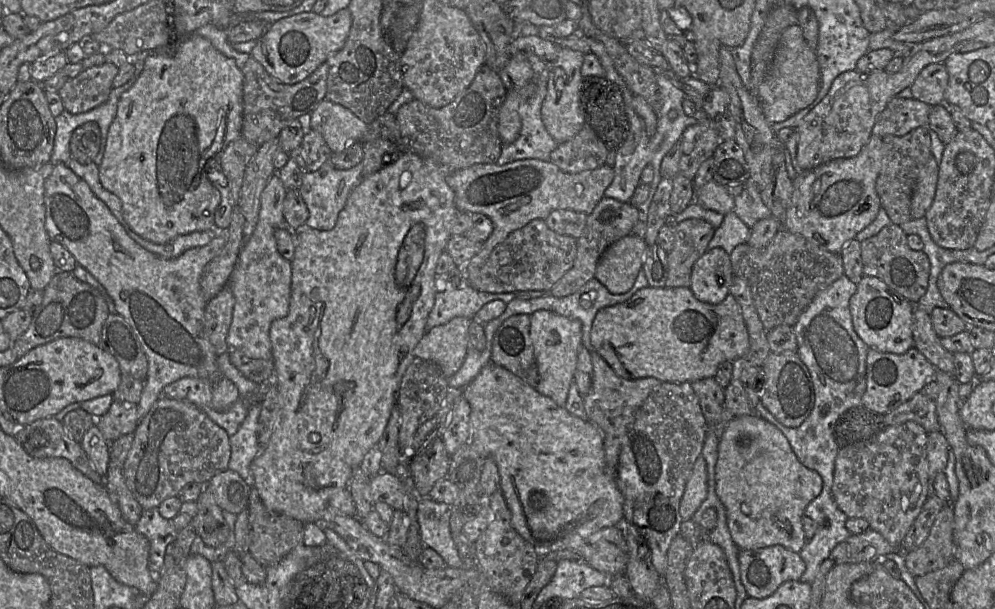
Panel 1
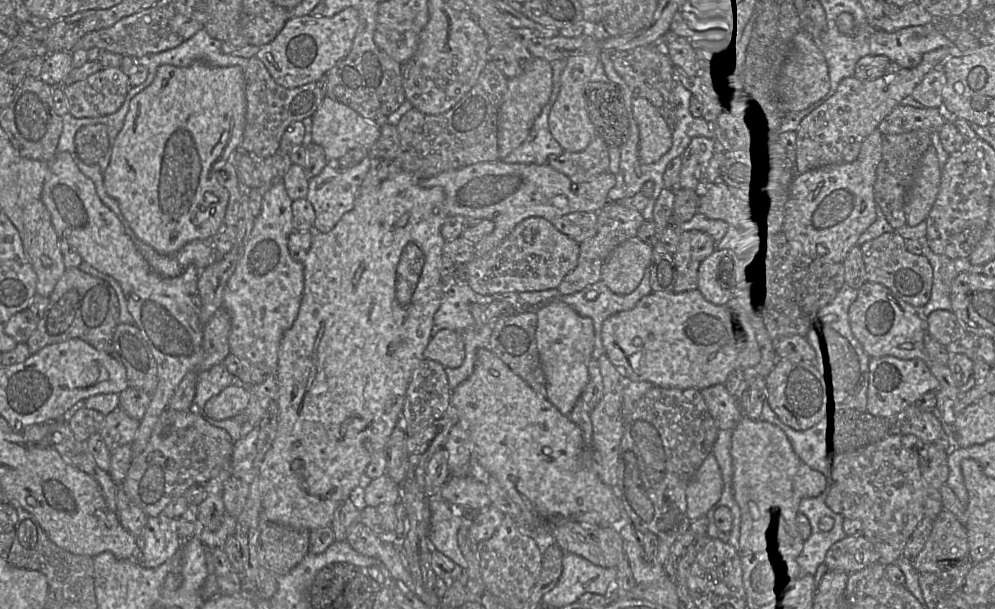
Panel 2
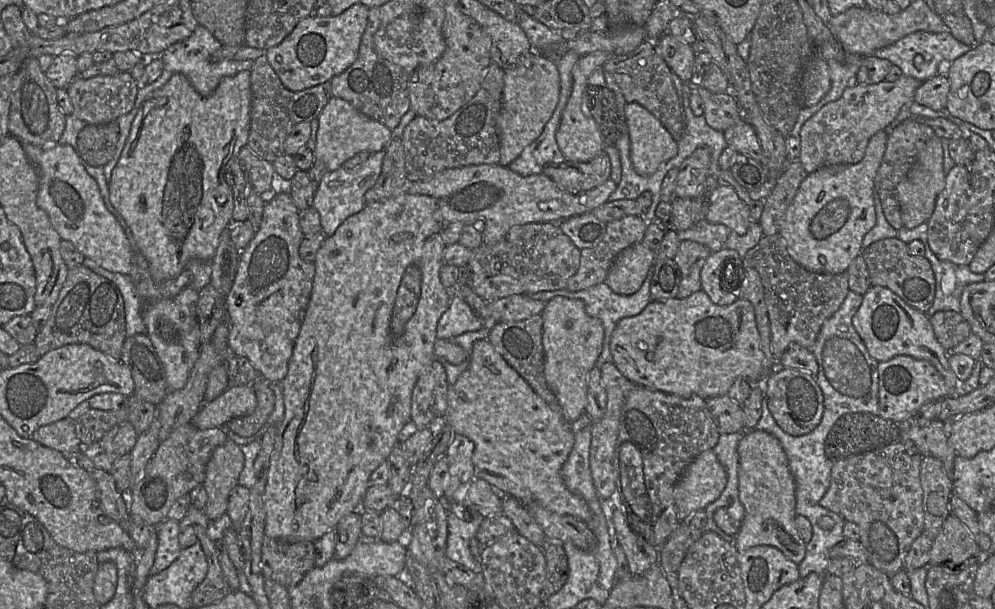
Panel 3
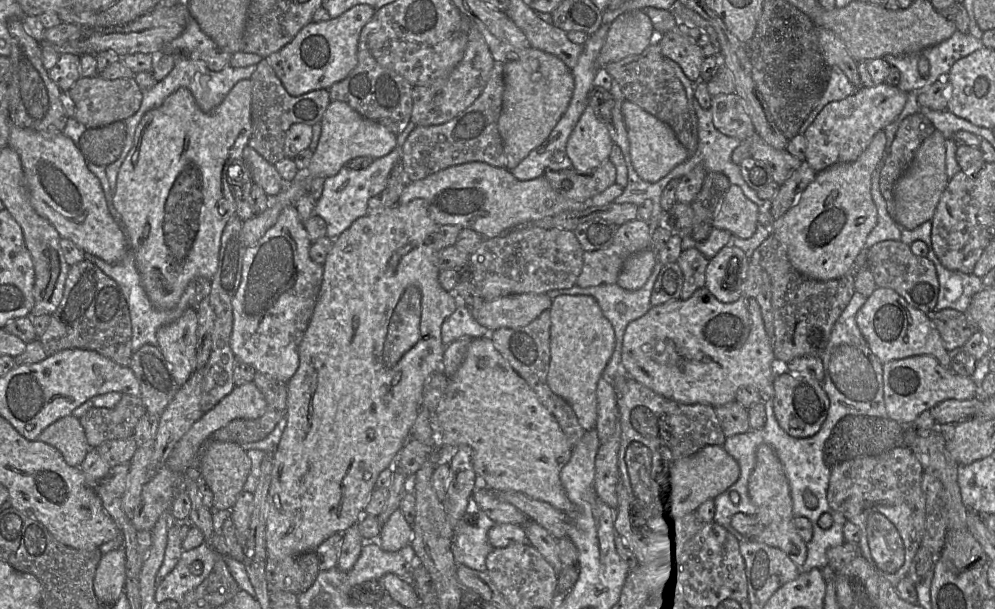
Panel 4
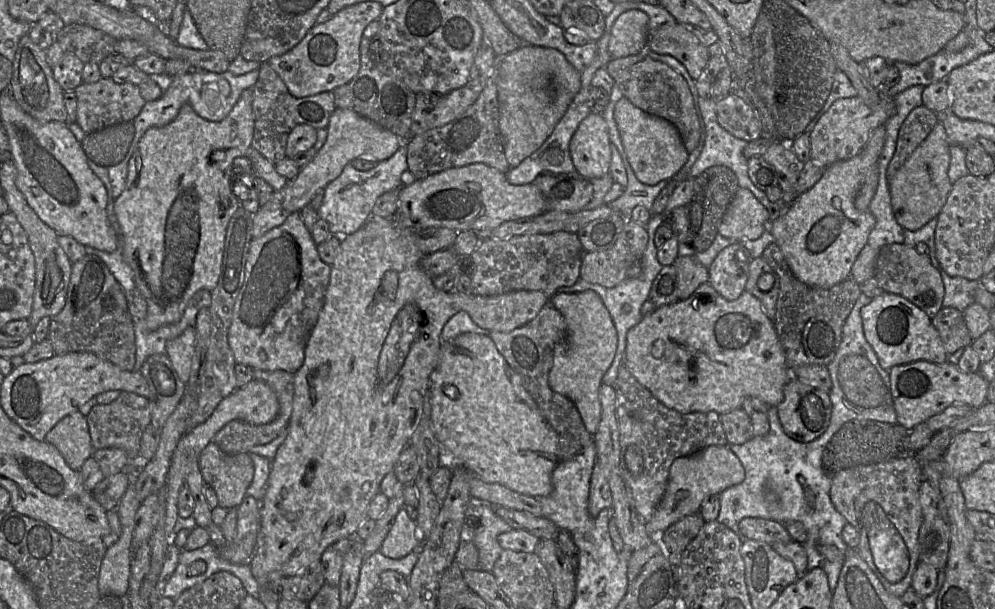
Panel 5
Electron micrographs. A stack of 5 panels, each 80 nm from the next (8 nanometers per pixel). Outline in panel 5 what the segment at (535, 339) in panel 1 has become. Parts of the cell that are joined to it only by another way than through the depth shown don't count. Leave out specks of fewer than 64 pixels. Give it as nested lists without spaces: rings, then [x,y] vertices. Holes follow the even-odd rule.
[[[594,291],[556,293],[551,302],[566,323],[564,338],[555,345],[549,385],[554,392],[568,397],[577,407],[587,431],[595,435],[602,416],[599,389],[618,347],[618,333],[600,296]]]

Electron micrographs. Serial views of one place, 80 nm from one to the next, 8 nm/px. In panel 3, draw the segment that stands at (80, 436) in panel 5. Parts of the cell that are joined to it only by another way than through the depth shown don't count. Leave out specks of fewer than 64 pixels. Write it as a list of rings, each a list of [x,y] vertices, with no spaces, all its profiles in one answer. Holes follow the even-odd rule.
[[[64,418],[36,430],[32,440],[57,450],[69,461],[74,461],[83,451],[83,445],[76,434],[75,420]]]

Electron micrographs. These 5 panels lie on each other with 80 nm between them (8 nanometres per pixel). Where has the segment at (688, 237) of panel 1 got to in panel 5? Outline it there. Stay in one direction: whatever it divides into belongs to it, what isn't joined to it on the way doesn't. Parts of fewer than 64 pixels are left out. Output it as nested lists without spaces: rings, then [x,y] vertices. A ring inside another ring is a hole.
[[[679,255],[674,262],[678,276],[679,300],[689,299],[702,284],[708,283],[708,268],[695,255]]]

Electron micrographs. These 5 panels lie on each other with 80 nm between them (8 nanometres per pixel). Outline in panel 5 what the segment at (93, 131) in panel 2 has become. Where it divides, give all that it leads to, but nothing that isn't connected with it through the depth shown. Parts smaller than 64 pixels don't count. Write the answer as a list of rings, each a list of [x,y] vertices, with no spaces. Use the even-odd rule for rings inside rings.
[[[133,120],[122,122],[87,133],[81,141],[81,147],[90,161],[109,168],[125,158],[134,136]]]

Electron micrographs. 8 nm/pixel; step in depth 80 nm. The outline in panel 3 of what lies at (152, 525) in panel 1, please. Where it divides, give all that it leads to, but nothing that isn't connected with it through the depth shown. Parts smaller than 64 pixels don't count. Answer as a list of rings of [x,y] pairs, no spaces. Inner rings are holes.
[[[166,518],[153,528],[158,537],[158,546],[150,575],[157,574],[169,567],[179,556],[180,522]]]

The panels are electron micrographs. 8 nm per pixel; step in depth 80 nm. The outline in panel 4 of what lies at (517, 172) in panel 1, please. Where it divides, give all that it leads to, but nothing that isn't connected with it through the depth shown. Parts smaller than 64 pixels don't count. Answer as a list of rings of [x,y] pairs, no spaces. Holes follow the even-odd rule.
[[[469,162],[451,166],[424,179],[411,182],[403,190],[399,203],[425,199],[430,218],[437,225],[459,225],[479,233],[483,238],[497,237],[527,222],[556,215],[563,211],[581,211],[612,203],[624,192],[617,183],[585,201],[568,199],[557,193],[544,176],[518,180],[509,169],[485,162]]]

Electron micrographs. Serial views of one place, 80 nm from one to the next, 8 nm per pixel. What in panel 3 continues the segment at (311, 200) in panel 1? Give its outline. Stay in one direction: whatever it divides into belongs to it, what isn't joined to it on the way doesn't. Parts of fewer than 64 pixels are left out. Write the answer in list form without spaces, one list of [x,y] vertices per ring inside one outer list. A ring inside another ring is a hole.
[[[373,152],[366,162],[352,168],[340,167],[327,171],[315,189],[313,207],[320,215],[322,232],[332,236],[338,227],[350,216],[360,212],[366,205],[365,193],[377,182],[383,165],[385,152]]]

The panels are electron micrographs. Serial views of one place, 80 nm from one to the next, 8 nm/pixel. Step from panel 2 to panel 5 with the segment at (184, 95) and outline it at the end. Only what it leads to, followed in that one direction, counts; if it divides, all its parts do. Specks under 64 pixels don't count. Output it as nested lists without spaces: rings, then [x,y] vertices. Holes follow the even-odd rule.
[[[248,88],[241,93],[229,114],[219,122],[201,118],[189,104],[184,104],[173,121],[162,127],[147,129],[129,159],[126,186],[120,196],[114,199],[113,208],[123,234],[123,259],[131,267],[135,285],[146,301],[146,324],[150,330],[156,330],[162,326],[179,322],[189,300],[197,291],[205,289],[211,292],[218,284],[227,226],[240,205],[240,201],[231,189],[232,164],[235,158],[245,156],[247,149],[251,146],[254,132],[252,101],[253,88]]]

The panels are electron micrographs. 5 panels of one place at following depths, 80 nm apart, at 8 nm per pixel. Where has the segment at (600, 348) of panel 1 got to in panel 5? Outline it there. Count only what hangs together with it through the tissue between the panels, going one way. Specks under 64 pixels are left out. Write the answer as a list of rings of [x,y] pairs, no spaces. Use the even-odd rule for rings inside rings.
[[[709,283],[699,286],[689,299],[662,306],[648,316],[644,316],[637,325],[632,327],[627,333],[623,365],[659,402],[683,414],[710,411],[715,411],[719,415],[725,414],[740,409],[744,398],[748,396],[756,397],[770,406],[777,407],[783,400],[785,384],[792,378],[786,365],[785,354],[777,336],[774,322],[764,313],[760,300],[744,291],[738,299],[727,301]]]

